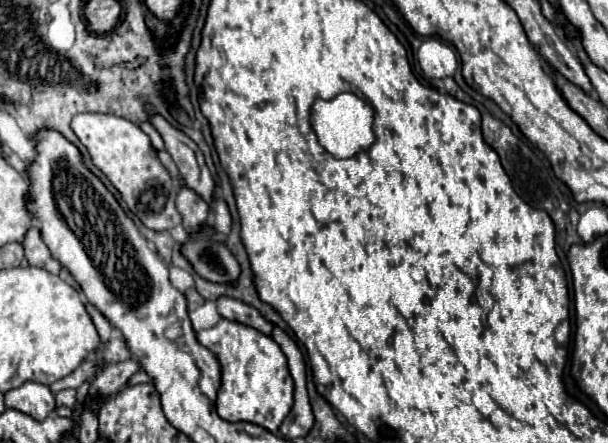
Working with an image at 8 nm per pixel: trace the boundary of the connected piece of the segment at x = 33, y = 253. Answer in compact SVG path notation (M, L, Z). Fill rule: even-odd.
M32 225L30 231L26 233L26 239L24 239L24 255L26 255L26 259L28 259L30 265L42 267L48 273L58 275L60 269L62 269L62 263L58 259L52 259L52 253L48 251L46 243L40 239L40 227L38 225Z

